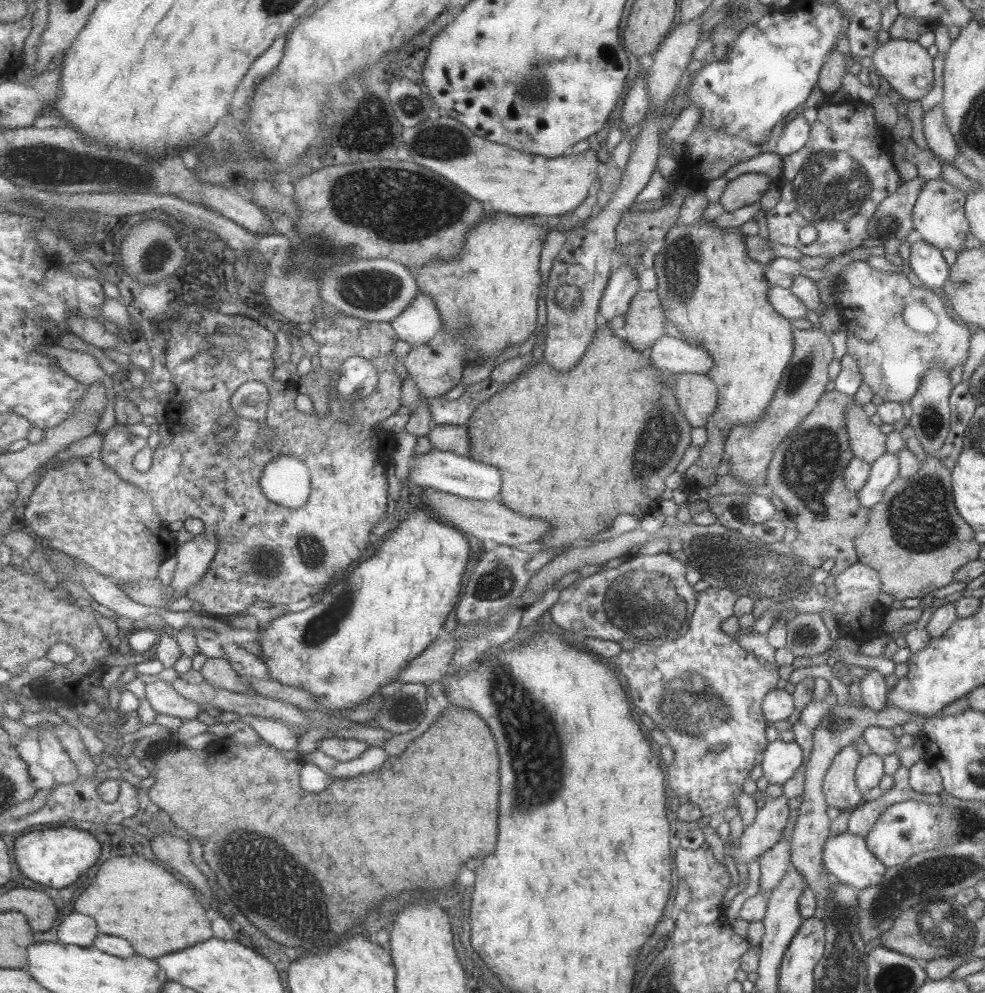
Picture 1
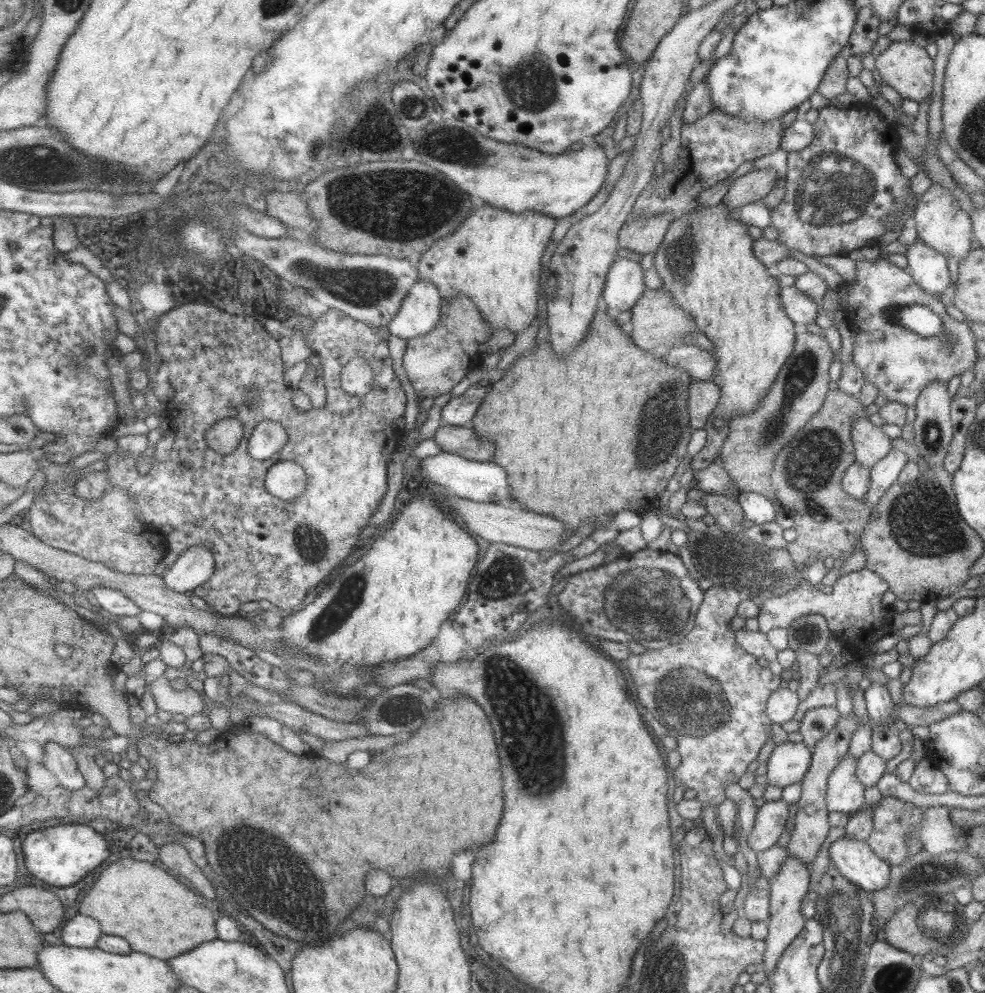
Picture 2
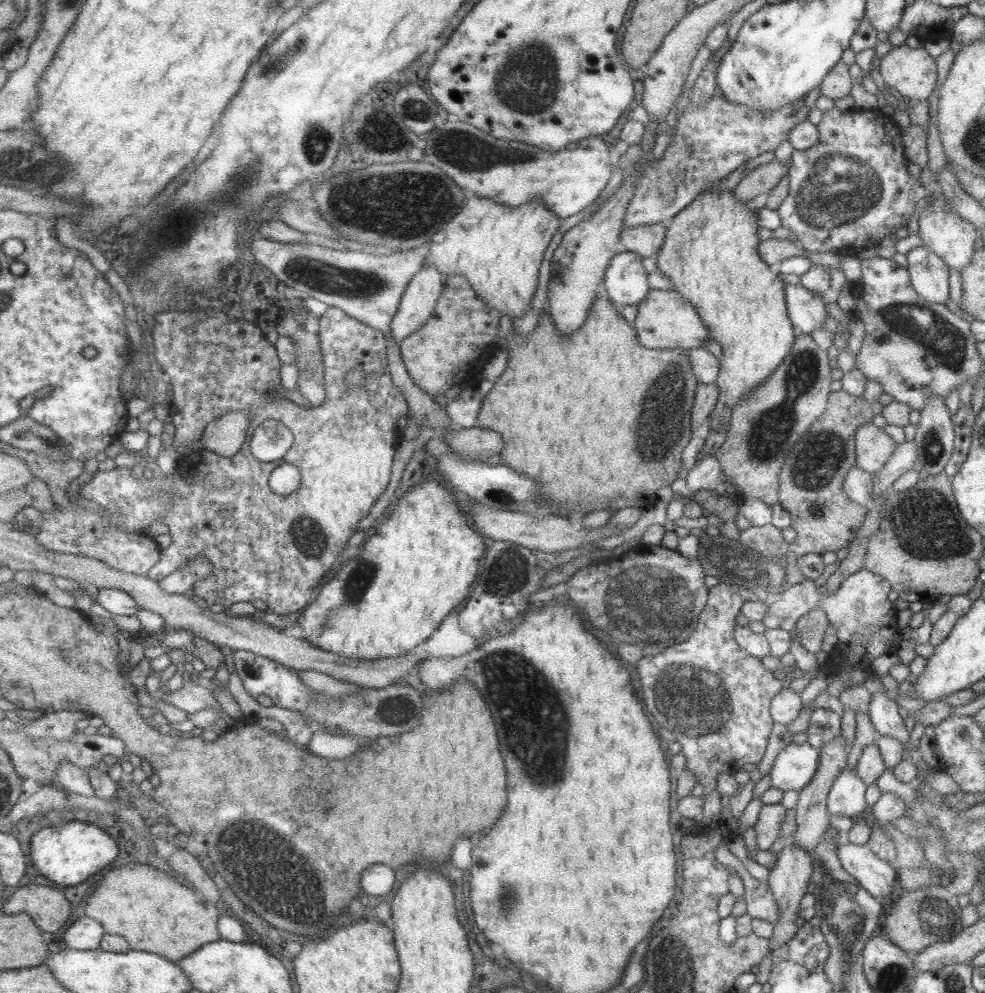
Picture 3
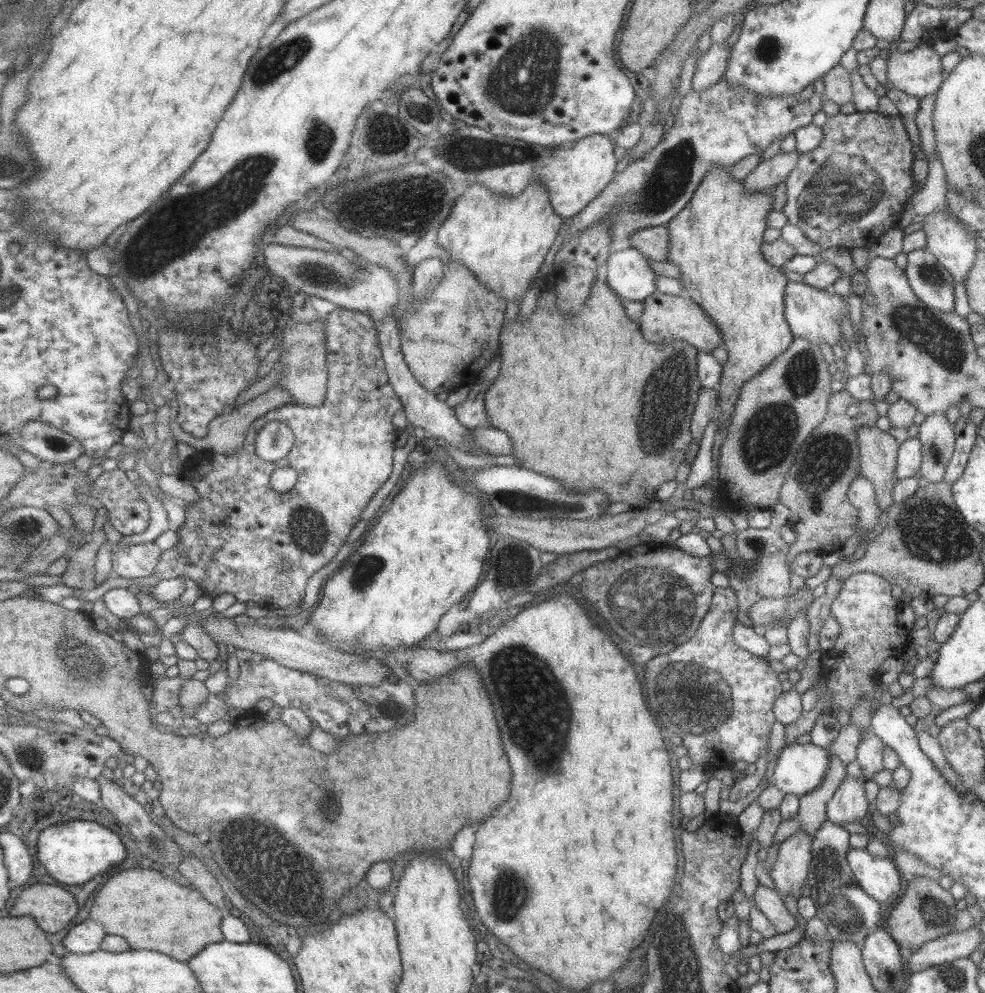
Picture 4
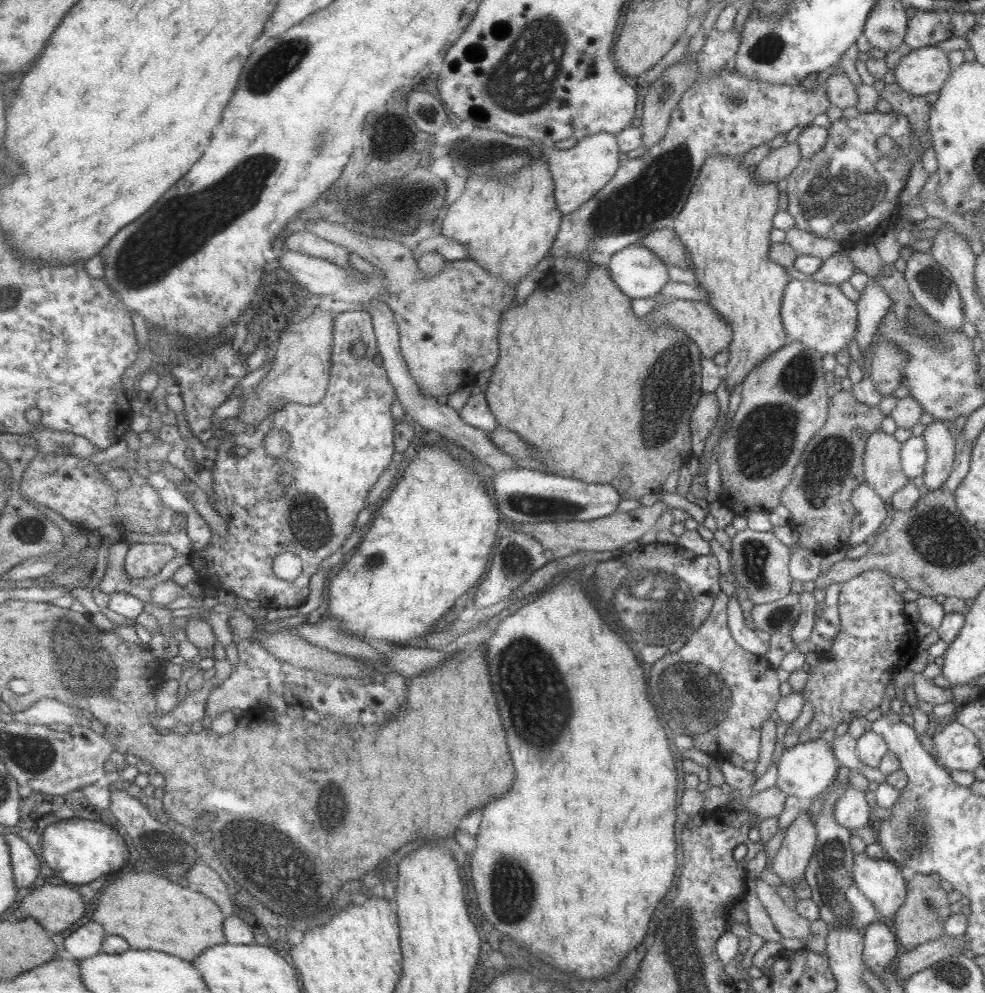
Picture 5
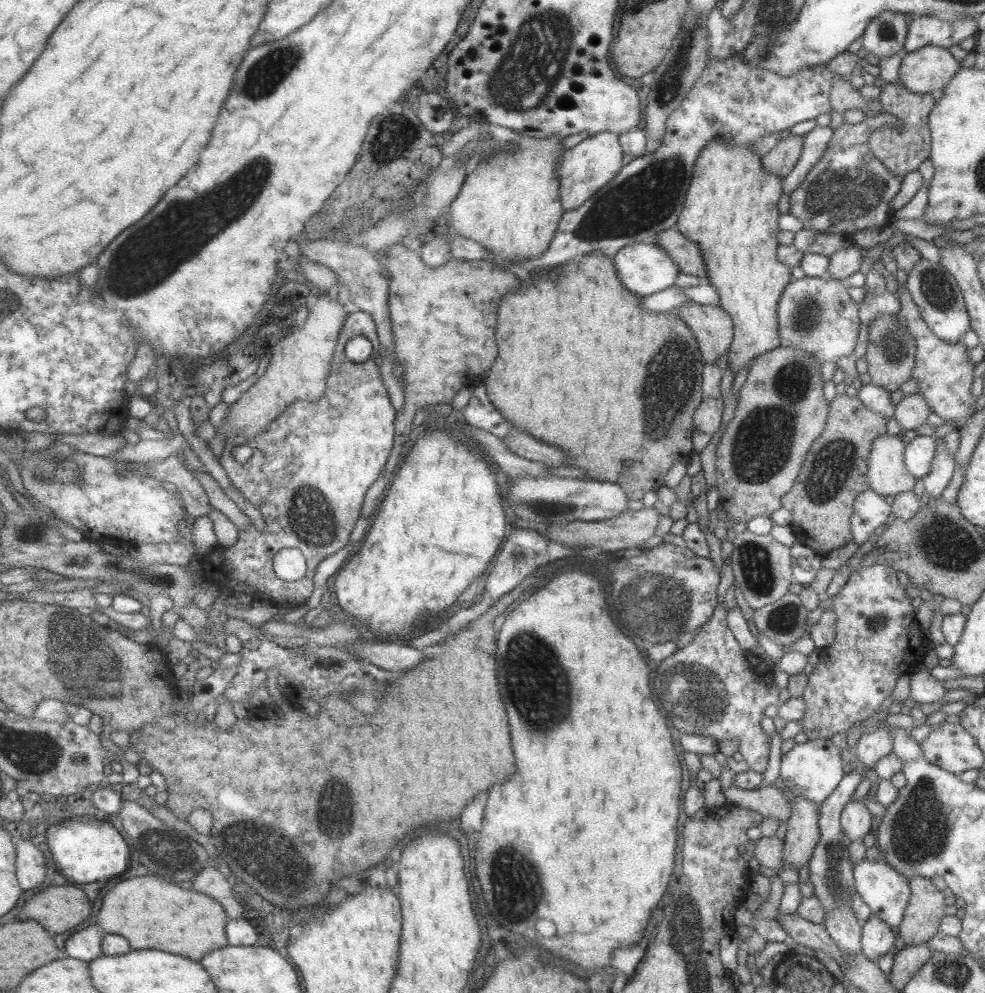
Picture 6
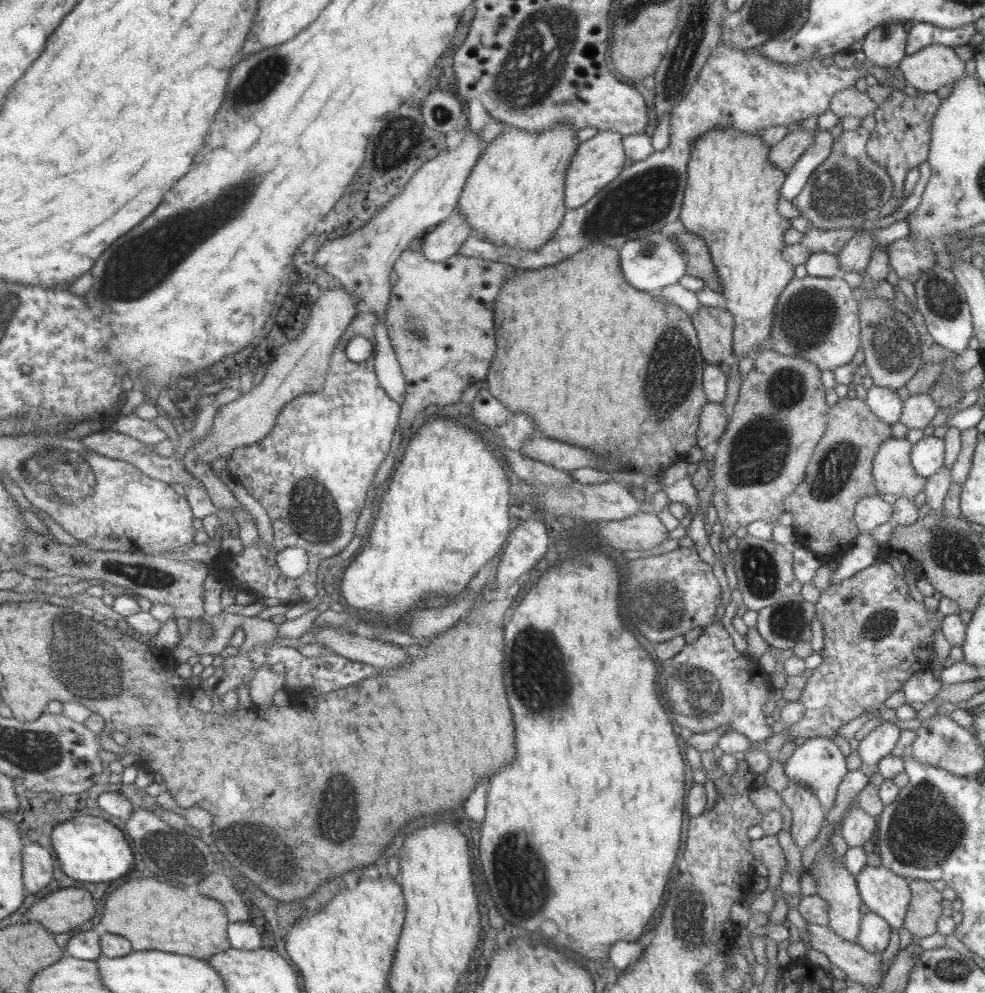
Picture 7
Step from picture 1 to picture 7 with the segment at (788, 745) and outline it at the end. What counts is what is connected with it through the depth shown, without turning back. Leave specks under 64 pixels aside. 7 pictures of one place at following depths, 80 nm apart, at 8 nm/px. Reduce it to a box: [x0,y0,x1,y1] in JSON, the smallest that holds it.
[782,738,847,812]

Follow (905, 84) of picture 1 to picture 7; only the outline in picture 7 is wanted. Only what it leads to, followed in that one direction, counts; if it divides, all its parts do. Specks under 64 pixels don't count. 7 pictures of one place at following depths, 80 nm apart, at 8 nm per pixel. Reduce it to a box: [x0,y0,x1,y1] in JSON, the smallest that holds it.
[896,45,965,93]

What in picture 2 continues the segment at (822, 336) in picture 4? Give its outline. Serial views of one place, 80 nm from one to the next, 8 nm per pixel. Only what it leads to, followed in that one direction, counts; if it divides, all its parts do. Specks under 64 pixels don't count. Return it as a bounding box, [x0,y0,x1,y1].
[778,285,816,329]

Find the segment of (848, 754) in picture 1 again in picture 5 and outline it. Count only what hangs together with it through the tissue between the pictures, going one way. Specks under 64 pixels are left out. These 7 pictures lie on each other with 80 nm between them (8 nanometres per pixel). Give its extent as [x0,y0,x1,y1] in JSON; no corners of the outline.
[832,785,870,830]

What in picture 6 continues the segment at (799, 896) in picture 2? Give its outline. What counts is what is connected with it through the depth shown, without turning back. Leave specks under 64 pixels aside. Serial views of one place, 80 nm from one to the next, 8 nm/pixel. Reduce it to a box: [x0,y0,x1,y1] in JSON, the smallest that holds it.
[771,778,820,870]

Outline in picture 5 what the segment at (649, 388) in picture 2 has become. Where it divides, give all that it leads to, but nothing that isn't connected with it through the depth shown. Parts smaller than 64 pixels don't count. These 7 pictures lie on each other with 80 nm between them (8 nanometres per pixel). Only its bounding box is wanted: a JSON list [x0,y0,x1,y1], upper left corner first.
[484,261,703,502]

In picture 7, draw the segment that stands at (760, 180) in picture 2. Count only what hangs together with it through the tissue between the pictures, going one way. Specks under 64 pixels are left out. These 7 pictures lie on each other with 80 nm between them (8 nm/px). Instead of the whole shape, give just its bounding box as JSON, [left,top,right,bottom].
[767,129,813,173]

